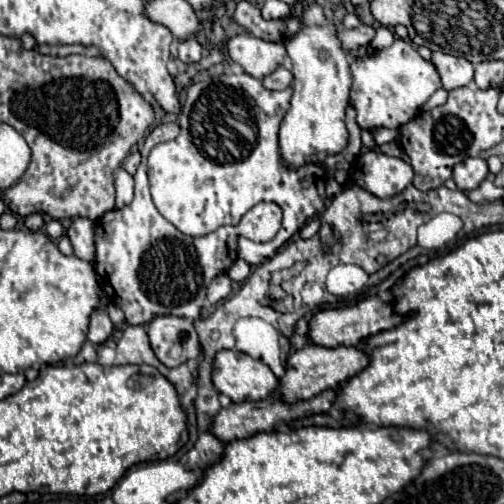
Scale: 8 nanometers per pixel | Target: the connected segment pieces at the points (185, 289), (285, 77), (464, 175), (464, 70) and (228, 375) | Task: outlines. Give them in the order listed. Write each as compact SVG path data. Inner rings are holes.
M176 122L158 124L142 148L142 164L134 174L136 190L134 200L122 210L110 210L98 220L96 230L96 258L94 268L98 274L100 288L112 304L116 304L128 324L144 326L154 316L172 314L196 320L206 300L206 288L210 280L224 274L234 260L238 232L234 226L222 226L202 238L192 238L178 232L154 206L146 176L146 160L150 150L160 144L174 140L180 128Z
M276 68L272 74L268 74L264 80L262 80L264 88L268 90L284 90L292 84L292 72L288 72L286 68Z
M466 158L464 162L454 166L454 182L458 190L470 192L480 186L480 182L488 176L488 164L482 158Z
M432 52L432 64L436 66L444 90L454 90L472 84L474 66L466 58L448 56L444 52Z
M222 350L216 354L212 378L218 392L230 396L236 404L266 400L280 384L262 360L254 360L238 350Z

